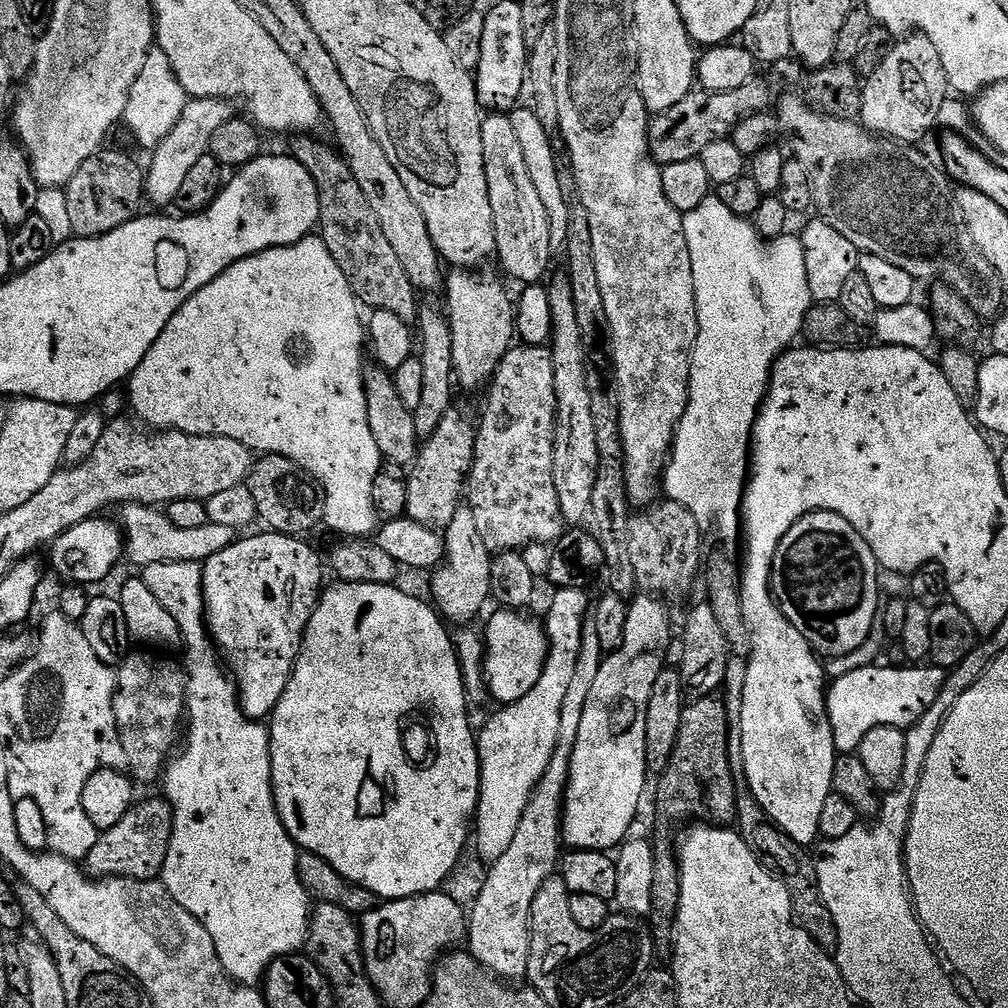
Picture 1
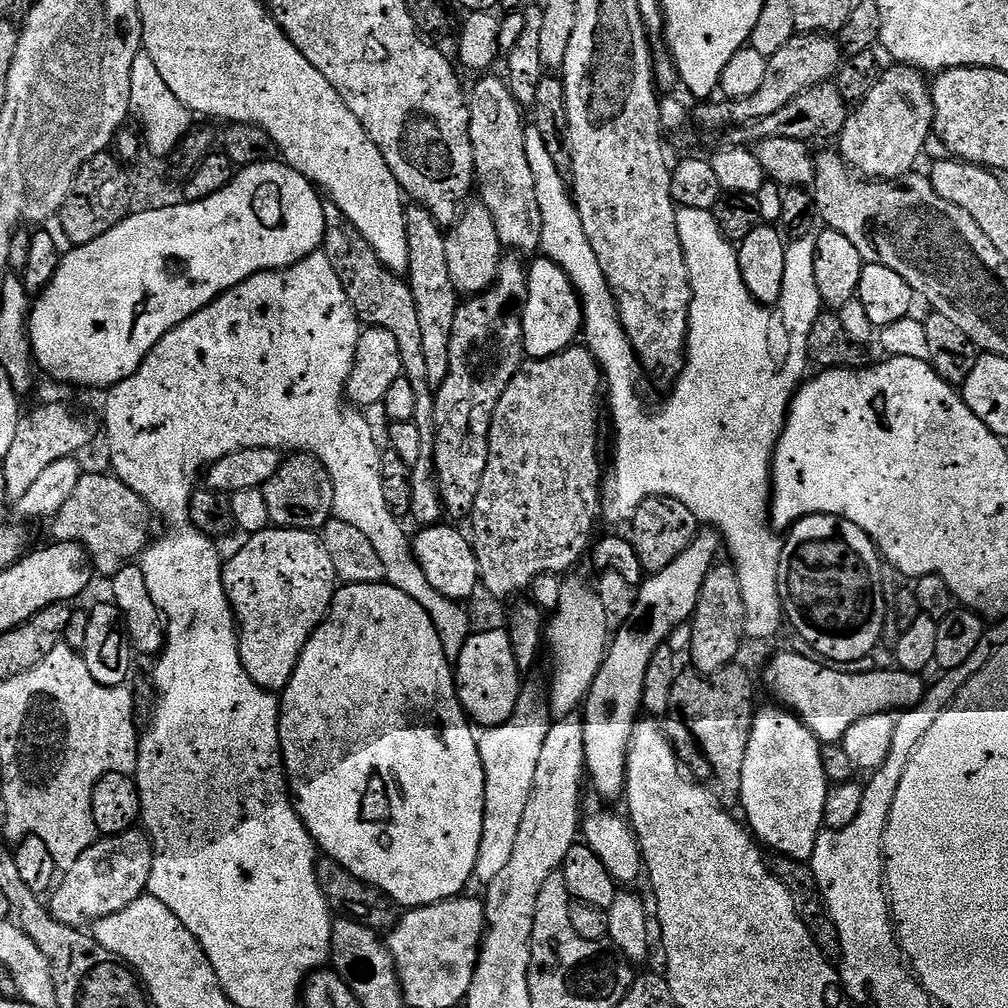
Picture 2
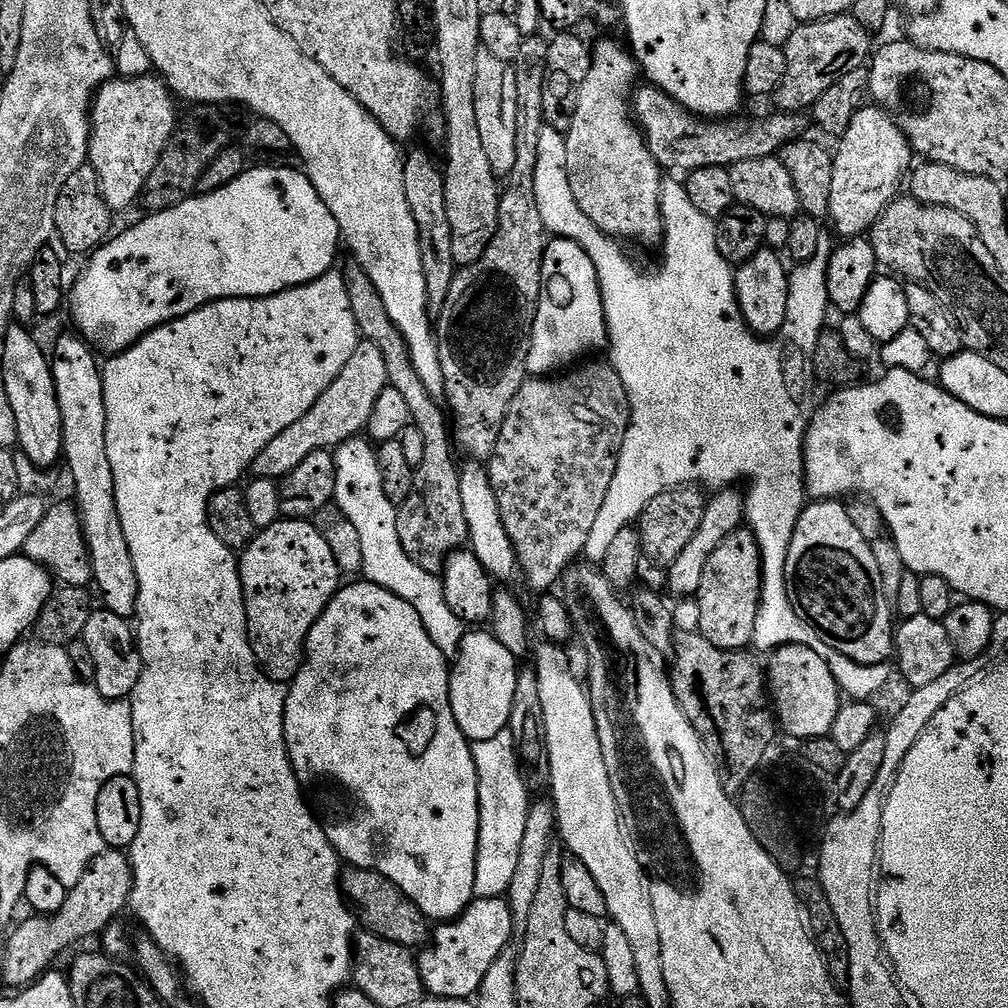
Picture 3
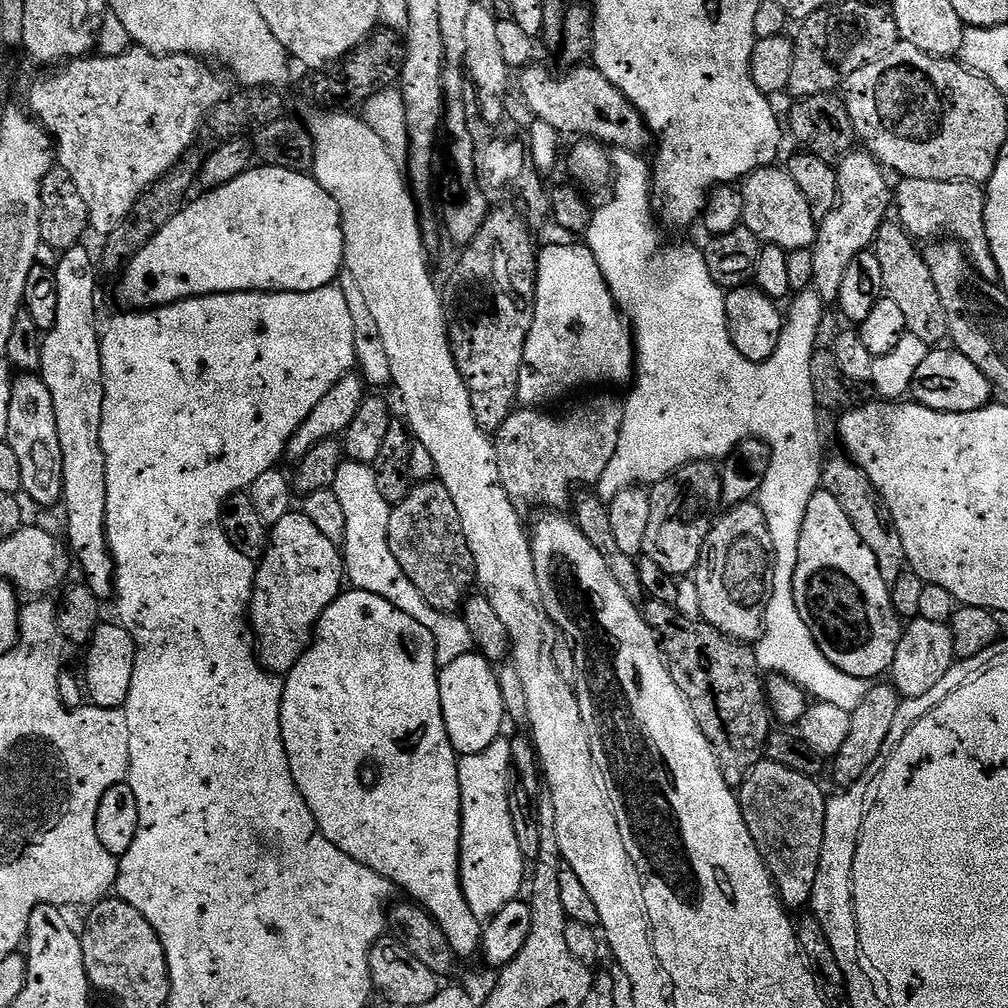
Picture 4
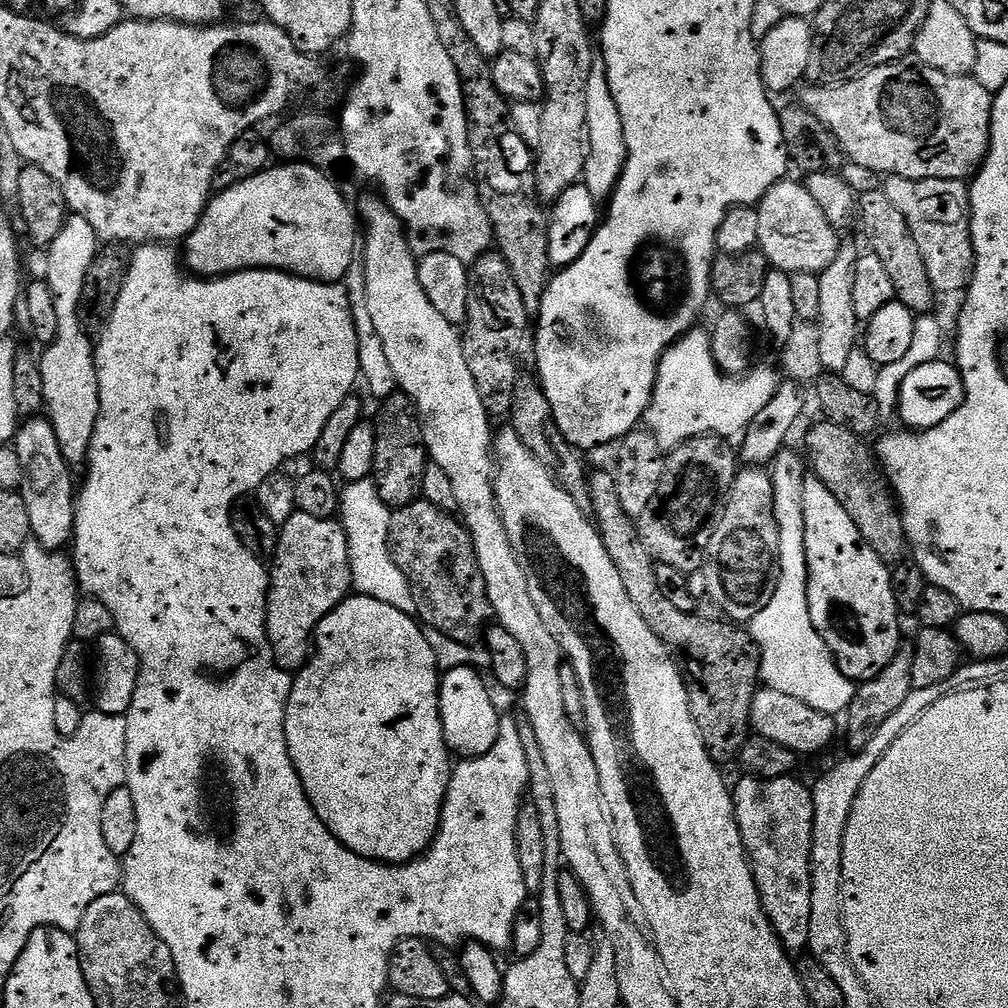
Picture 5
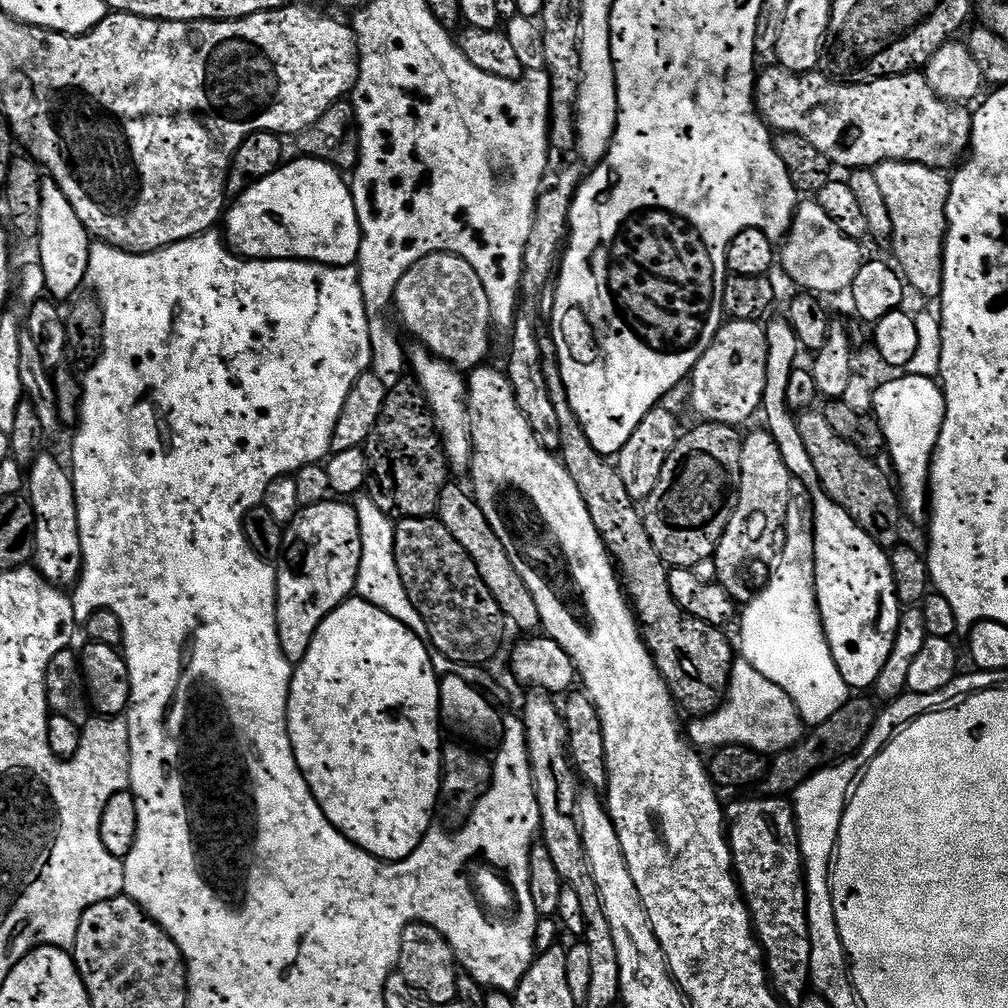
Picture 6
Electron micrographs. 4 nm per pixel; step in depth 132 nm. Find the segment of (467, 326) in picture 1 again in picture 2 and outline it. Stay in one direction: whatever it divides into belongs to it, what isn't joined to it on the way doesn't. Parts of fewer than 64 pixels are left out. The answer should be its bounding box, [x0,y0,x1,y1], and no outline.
[444,202,502,298]

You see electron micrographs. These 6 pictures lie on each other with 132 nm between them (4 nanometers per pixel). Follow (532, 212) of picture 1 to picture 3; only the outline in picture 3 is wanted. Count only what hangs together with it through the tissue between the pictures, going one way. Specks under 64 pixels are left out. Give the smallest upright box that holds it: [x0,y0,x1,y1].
[474,47,518,178]

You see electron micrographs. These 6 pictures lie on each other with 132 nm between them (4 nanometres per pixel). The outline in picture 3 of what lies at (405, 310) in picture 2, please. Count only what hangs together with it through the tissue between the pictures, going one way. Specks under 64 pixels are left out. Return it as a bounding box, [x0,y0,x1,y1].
[344,266,468,573]

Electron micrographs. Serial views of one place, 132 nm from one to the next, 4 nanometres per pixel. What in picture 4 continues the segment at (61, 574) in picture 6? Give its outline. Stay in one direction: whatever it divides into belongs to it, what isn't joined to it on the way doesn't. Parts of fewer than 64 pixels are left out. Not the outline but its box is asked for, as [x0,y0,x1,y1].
[6,374,64,510]

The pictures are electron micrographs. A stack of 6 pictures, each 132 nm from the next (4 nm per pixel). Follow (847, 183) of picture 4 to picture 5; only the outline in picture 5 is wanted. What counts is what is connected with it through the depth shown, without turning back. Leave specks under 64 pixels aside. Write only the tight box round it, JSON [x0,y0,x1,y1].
[815,246,862,374]

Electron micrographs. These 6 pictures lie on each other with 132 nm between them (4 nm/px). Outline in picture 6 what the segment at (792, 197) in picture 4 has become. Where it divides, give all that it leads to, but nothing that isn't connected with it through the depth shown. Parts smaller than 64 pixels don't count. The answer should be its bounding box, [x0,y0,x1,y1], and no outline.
[778,202,862,298]

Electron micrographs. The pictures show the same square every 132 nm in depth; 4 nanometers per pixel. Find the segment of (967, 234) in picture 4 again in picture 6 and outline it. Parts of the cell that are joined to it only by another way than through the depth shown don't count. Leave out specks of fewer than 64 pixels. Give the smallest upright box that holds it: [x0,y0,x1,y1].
[874,160,952,301]

